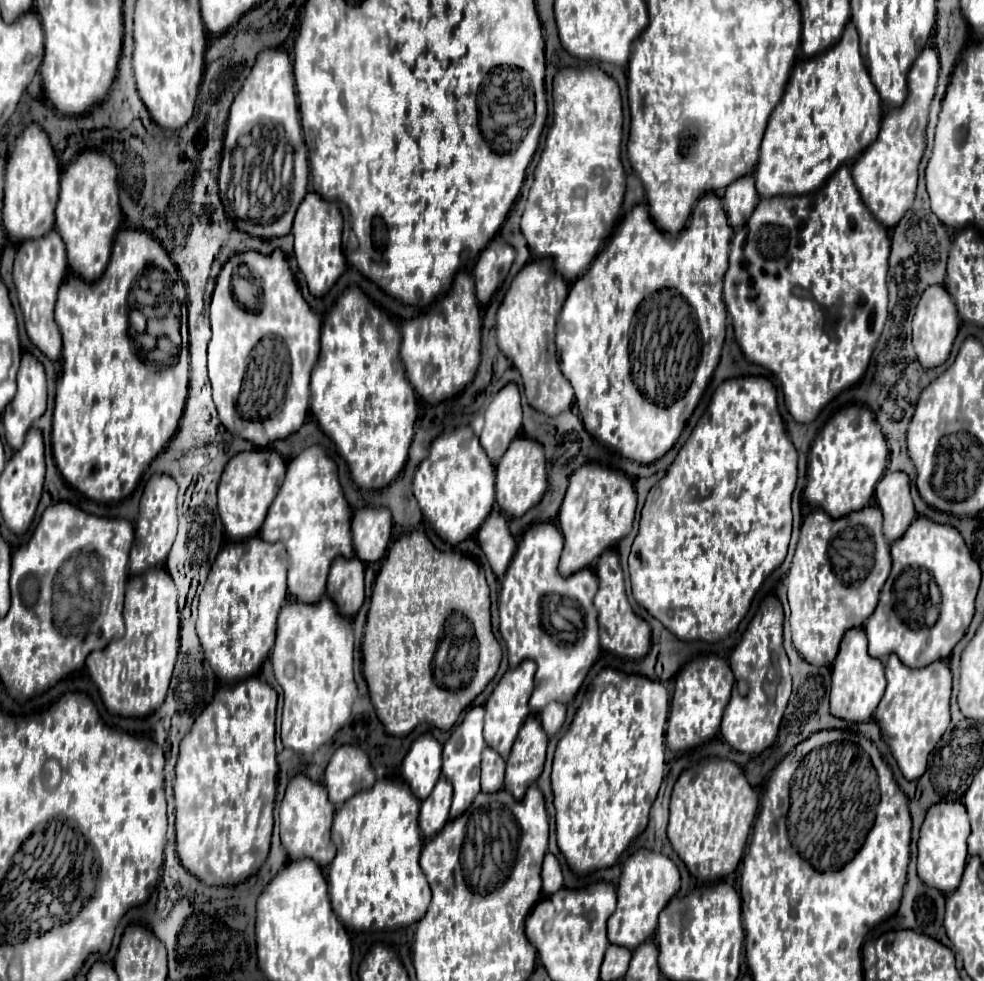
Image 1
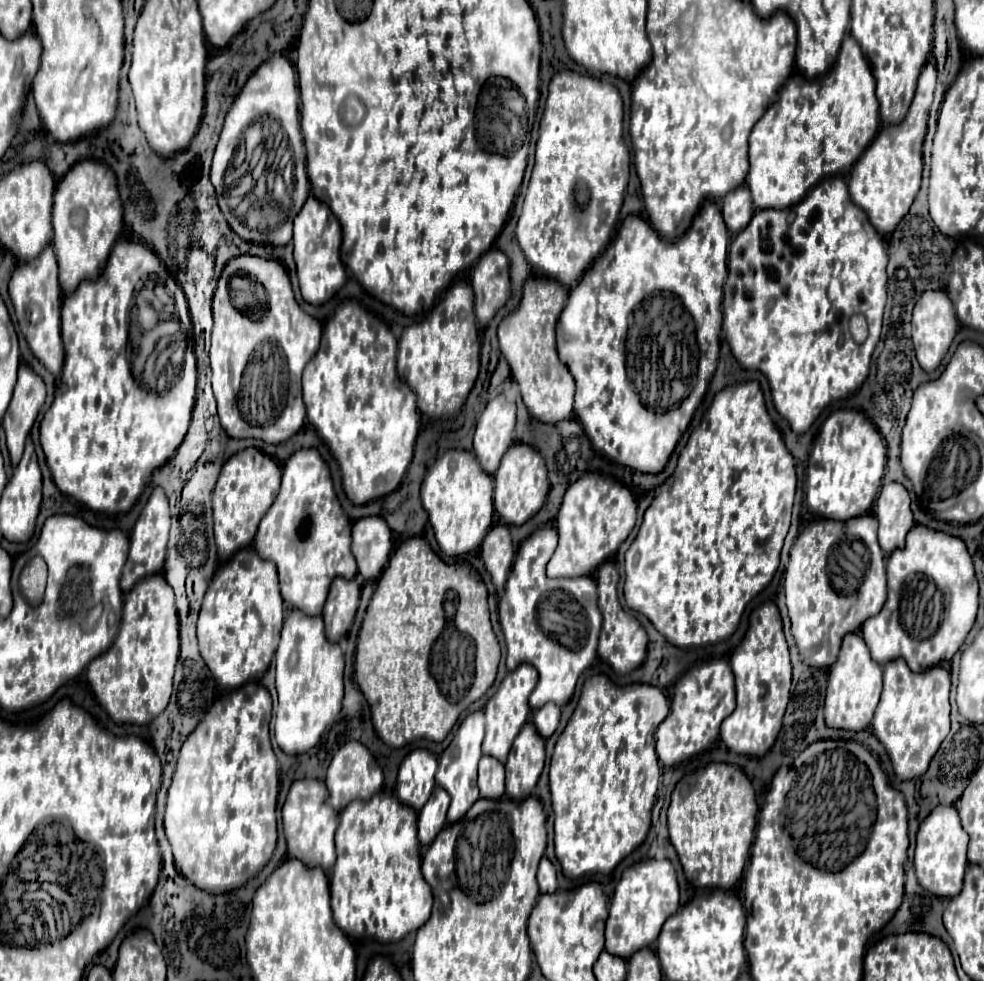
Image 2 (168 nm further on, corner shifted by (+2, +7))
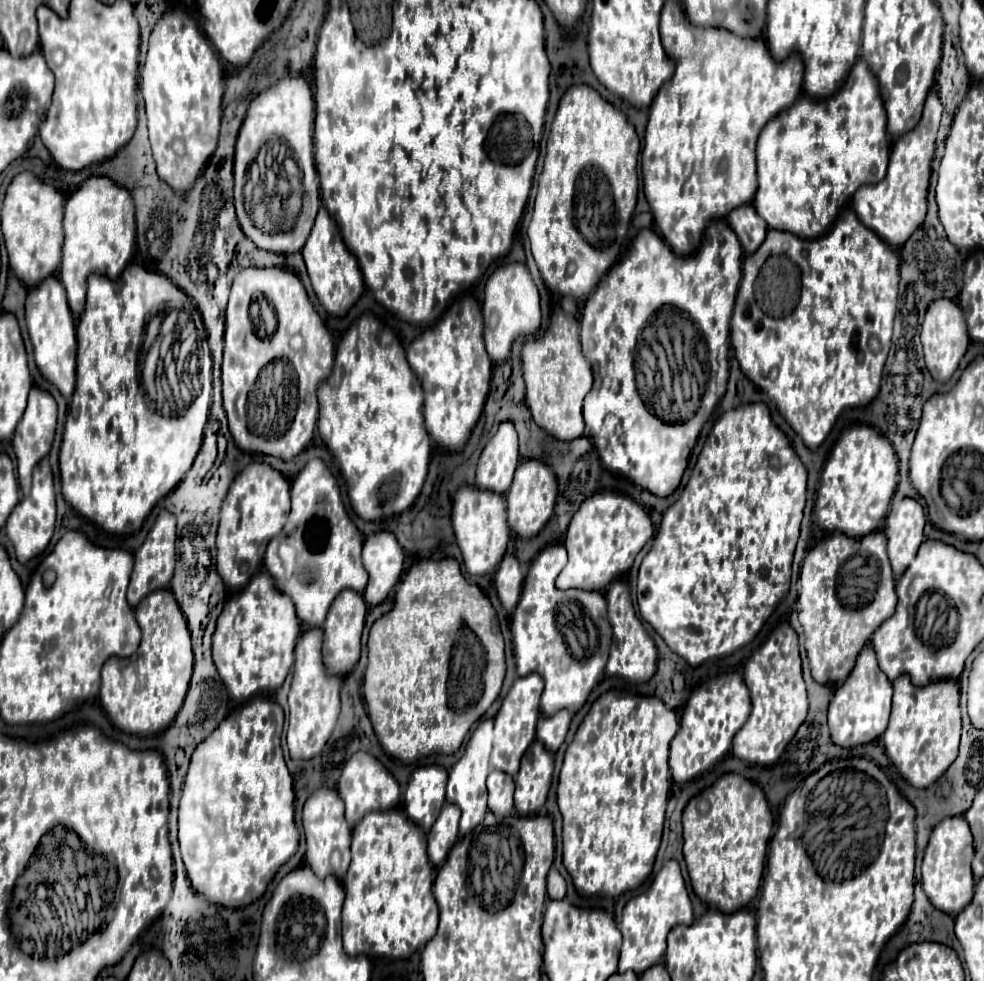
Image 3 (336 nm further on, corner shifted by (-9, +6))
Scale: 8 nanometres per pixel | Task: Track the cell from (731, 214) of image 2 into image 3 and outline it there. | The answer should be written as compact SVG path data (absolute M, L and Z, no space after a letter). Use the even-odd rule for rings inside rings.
M753 203L735 207L729 213L729 225L733 227L735 235L739 237L745 255L751 255L765 241L767 223L765 223L765 219L761 219L761 215L757 215L757 209L753 207Z

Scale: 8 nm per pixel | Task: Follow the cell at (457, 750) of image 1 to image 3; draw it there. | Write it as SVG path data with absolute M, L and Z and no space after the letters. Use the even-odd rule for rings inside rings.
M485 719L479 723L479 727L473 731L471 739L465 745L463 757L451 767L449 781L447 781L447 801L459 805L461 809L461 823L459 823L459 835L467 835L487 813L487 787L485 779L489 773L489 755L493 747L493 719Z

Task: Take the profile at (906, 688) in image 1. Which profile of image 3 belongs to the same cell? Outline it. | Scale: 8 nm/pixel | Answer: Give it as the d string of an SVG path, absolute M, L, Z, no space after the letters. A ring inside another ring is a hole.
M901 675L893 681L893 711L889 719L889 727L883 733L883 747L893 761L893 765L899 769L903 779L907 779L913 787L929 787L933 781L937 781L947 767L955 761L957 749L959 749L959 737L961 737L961 709L959 709L959 685L951 679L933 681L925 687L917 687L911 683L909 675Z

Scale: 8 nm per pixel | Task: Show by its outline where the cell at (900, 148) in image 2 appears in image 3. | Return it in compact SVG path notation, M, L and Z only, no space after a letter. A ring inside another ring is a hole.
M929 91L919 125L893 143L885 179L869 187L859 187L859 191L853 197L853 209L859 215L859 219L881 239L885 239L885 243L889 243L891 247L901 247L909 239L909 235L923 223L923 217L927 213L927 189L941 113L943 107L937 99L937 91Z

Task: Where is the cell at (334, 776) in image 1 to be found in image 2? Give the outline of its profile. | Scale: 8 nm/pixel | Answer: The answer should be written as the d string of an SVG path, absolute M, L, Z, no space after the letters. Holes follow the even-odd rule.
M346 742L332 758L326 774L328 802L336 812L342 812L352 800L370 800L376 792L382 790L384 774L372 754L360 742Z

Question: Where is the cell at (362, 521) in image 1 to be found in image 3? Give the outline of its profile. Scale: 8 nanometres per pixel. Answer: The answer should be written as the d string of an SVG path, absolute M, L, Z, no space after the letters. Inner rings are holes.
M379 531L363 543L363 565L369 573L369 583L363 593L369 605L381 603L395 587L403 573L403 547L391 531Z

